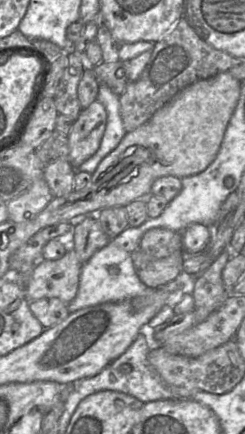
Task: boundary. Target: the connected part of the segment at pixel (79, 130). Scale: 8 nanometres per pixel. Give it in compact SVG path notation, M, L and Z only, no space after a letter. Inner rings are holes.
M94 100L82 109L68 134L68 160L74 169L93 156L101 143L107 122L105 107Z

